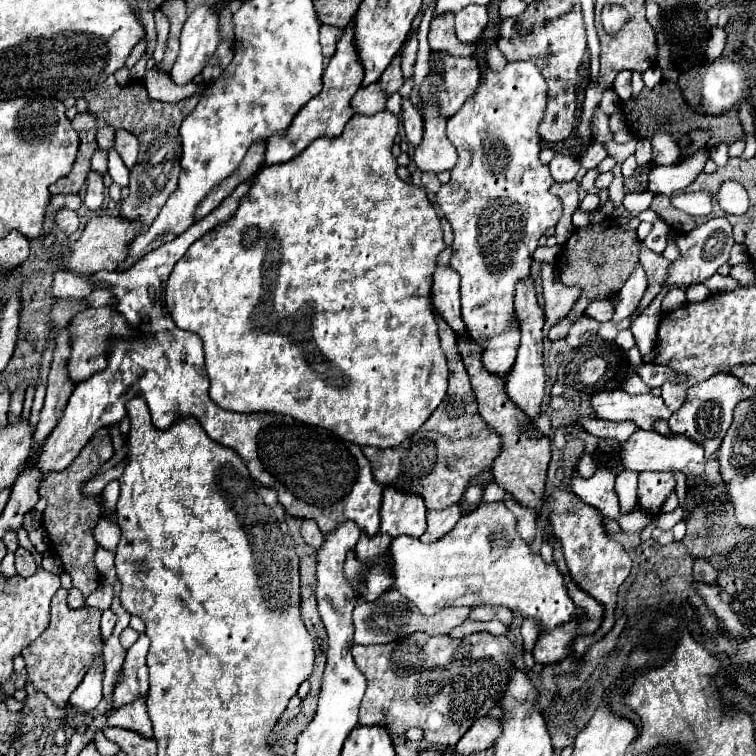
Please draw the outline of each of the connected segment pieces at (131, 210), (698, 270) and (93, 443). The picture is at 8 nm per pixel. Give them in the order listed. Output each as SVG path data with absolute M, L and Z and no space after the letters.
M108 78L88 94L84 94L88 102L88 112L96 116L98 128L104 124L112 126L114 130L128 130L140 140L140 154L138 162L130 172L130 196L120 204L120 218L132 220L140 224L140 234L148 230L148 226L154 222L156 214L166 204L168 196L176 190L178 174L180 174L180 156L182 156L182 142L180 142L180 124L182 120L194 110L198 104L198 96L204 92L206 84L198 84L198 92L190 98L184 98L180 102L158 102L150 100L146 88L142 82L132 80L126 86L118 86L114 78Z
M712 218L706 224L694 228L688 234L678 236L678 246L680 246L680 258L676 262L672 262L670 266L670 276L666 280L666 284L678 284L678 286L688 286L688 284L698 284L710 276L716 274L716 270L728 262L730 258L730 250L734 244L732 238L732 226L726 218Z
M110 428L98 430L89 440L80 454L70 462L70 466L62 472L50 472L42 482L40 482L40 496L46 498L48 506L44 510L42 526L46 528L50 536L50 548L60 556L64 570L72 576L72 586L82 592L84 598L88 598L100 584L98 570L94 566L94 550L96 550L96 540L92 538L92 526L100 518L100 508L96 504L94 496L82 496L80 494L80 484L88 480L100 464L108 462L112 458L112 436Z

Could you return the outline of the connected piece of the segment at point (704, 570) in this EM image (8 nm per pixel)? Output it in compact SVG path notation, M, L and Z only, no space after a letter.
M696 558L696 562L694 562L694 578L696 578L696 580L706 582L706 584L710 584L710 586L718 586L716 574L718 574L718 572L716 572L706 560Z

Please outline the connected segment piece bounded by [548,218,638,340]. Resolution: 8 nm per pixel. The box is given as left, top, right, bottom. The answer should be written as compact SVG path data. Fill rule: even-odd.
M606 218L602 224L590 224L586 228L574 230L572 236L563 246L563 252L557 257L557 261L559 264L555 264L555 267L556 271L560 272L560 282L564 286L578 286L582 290L582 294L576 300L576 304L572 306L572 310L568 312L568 316L564 316L558 324L554 324L550 328L550 334L548 334L550 340L566 338L570 326L584 314L586 306L590 304L590 300L594 296L596 298L608 298L608 296L614 296L616 292L620 292L620 288L628 280L634 264L638 262L638 244L634 240L632 230L624 232L616 226L616 222L612 218ZM590 242L596 242L596 246ZM596 264L602 264L600 274L596 274Z

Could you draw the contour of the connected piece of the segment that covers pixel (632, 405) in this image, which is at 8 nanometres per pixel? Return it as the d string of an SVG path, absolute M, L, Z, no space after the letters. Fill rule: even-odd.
M604 390L592 394L588 400L596 418L602 420L632 420L642 430L652 430L652 422L656 418L668 420L672 410L664 404L662 396L652 394L628 394L624 390Z

